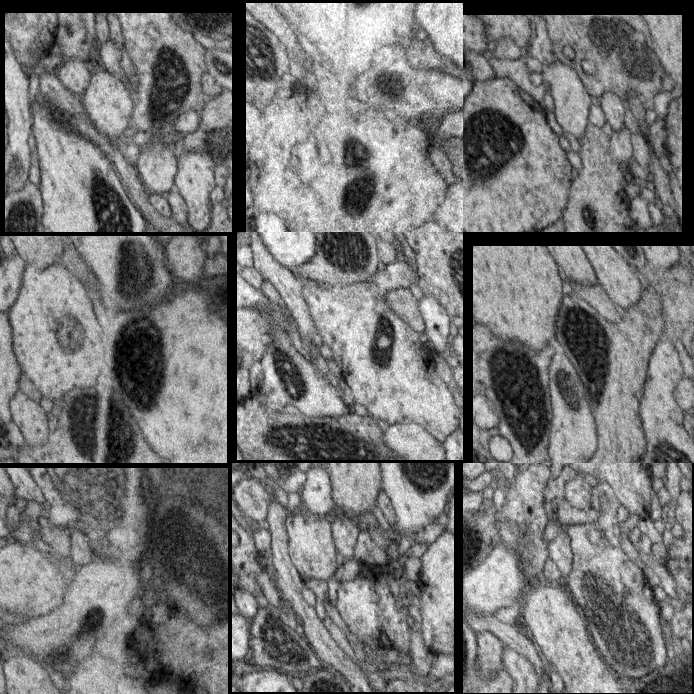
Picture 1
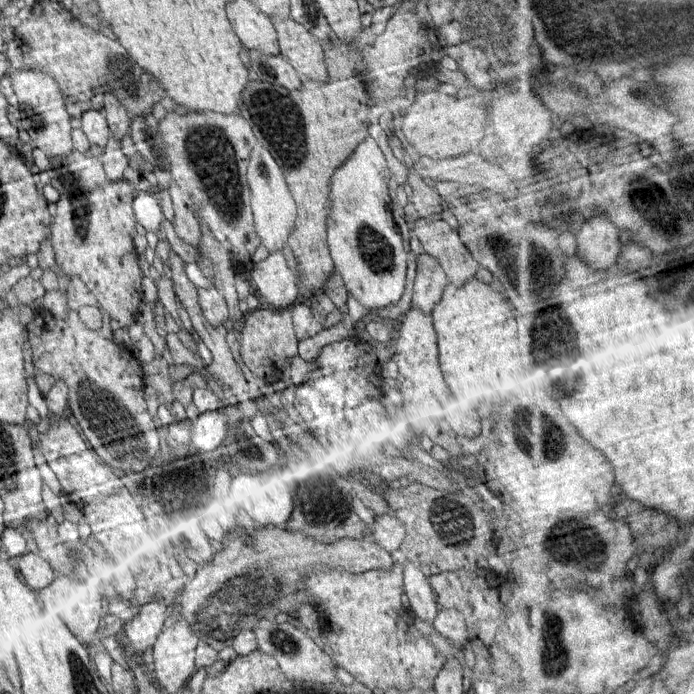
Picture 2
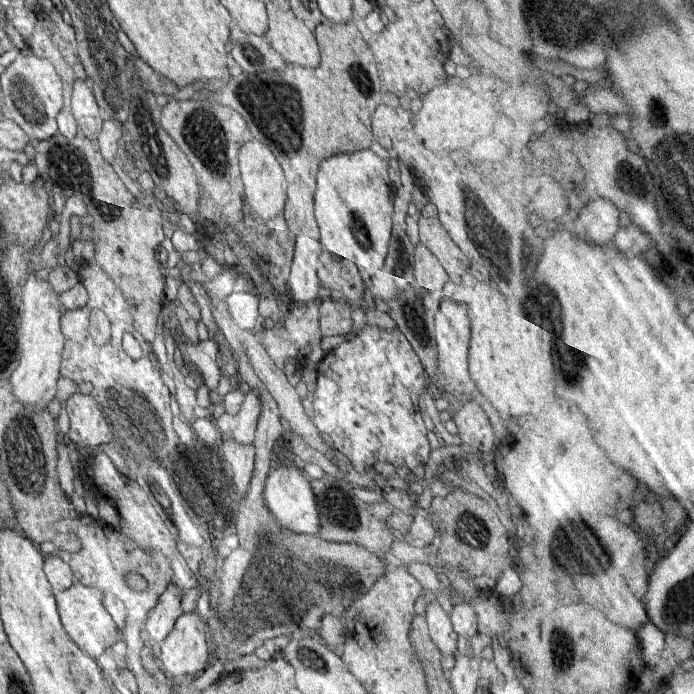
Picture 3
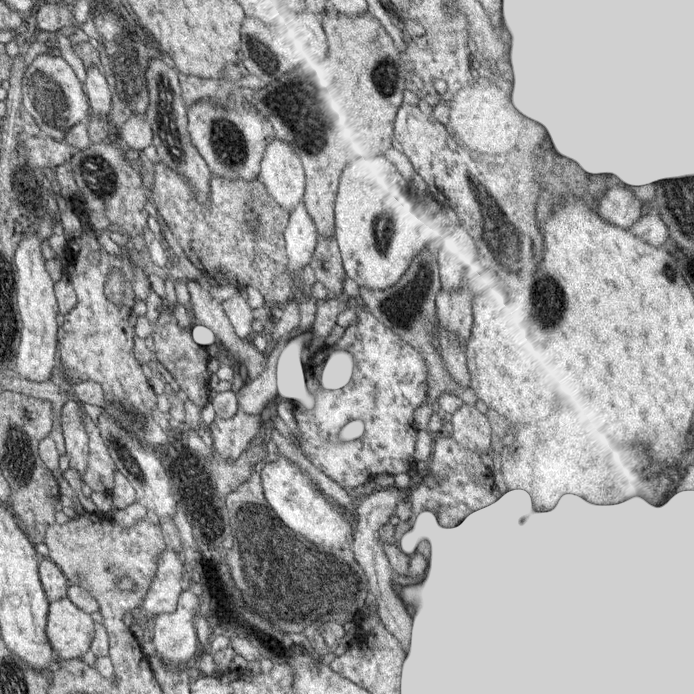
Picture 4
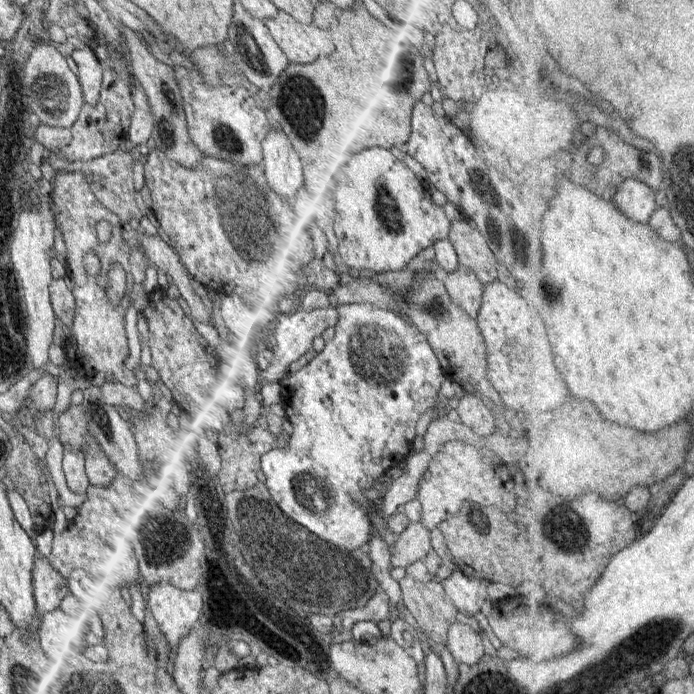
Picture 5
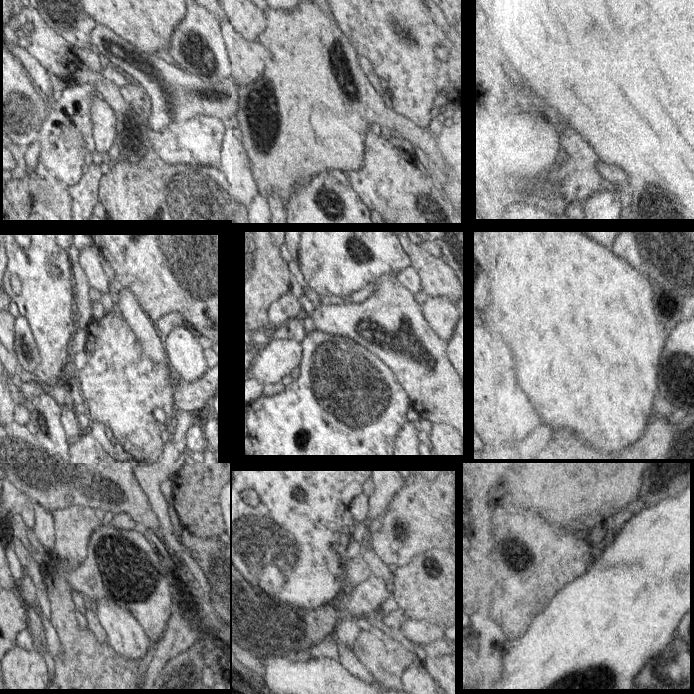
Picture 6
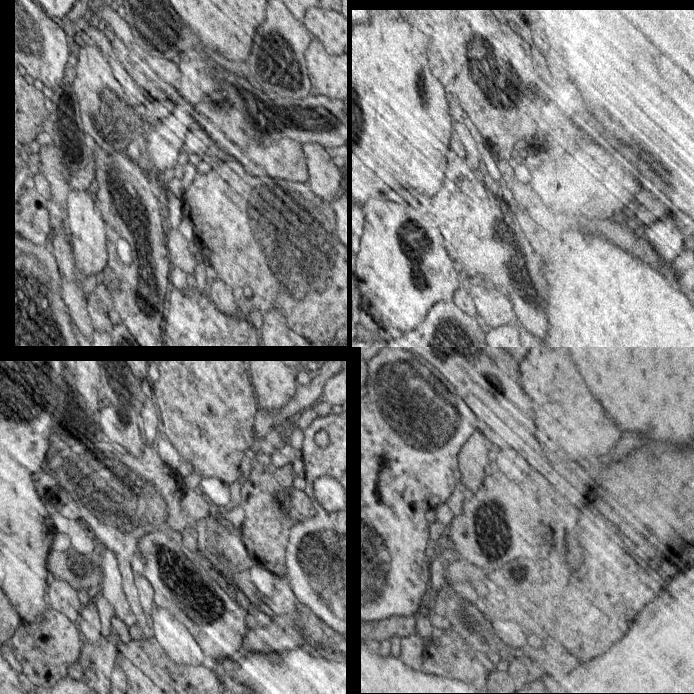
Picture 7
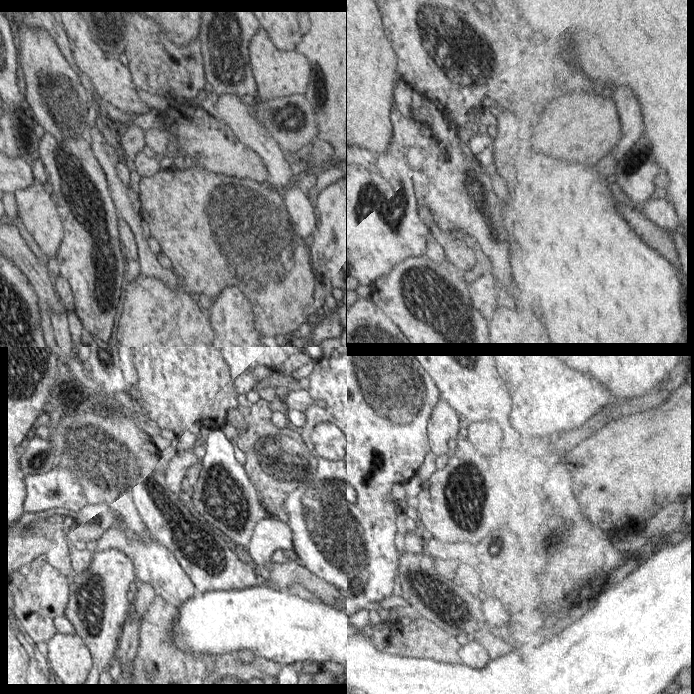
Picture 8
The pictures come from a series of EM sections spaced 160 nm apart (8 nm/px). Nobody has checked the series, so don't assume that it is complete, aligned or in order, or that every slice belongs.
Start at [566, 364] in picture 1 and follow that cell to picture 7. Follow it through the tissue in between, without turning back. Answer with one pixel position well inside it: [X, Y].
[325, 177]

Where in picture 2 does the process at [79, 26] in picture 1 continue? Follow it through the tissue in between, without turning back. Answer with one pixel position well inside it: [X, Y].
[6, 449]

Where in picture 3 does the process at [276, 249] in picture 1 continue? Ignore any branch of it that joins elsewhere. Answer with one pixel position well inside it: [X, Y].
[288, 496]

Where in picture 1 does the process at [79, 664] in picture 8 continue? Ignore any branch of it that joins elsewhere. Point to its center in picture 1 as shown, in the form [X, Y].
[108, 102]

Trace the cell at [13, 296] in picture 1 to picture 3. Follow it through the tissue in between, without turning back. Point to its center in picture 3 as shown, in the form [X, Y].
[430, 278]

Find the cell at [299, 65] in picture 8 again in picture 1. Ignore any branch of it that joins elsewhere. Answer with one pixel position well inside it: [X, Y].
[621, 281]

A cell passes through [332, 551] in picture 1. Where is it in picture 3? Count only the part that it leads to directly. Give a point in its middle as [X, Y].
[302, 328]

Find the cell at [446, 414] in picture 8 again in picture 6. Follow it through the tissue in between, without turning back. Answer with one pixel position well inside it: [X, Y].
[388, 482]

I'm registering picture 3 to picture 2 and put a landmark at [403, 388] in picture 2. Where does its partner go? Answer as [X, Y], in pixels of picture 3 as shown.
[424, 388]

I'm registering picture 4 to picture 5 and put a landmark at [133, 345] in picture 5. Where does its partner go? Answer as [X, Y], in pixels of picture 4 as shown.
[139, 344]

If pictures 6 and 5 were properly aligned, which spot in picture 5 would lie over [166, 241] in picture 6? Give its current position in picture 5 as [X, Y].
[224, 209]

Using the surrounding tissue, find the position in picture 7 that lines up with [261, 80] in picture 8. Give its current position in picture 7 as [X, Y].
[314, 83]

